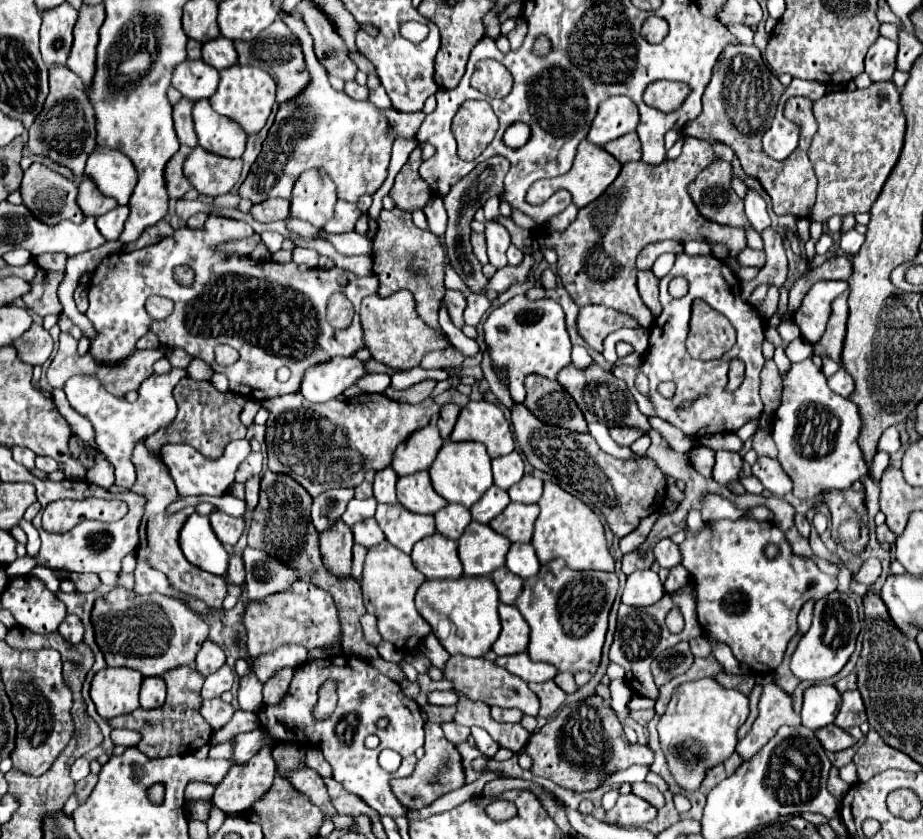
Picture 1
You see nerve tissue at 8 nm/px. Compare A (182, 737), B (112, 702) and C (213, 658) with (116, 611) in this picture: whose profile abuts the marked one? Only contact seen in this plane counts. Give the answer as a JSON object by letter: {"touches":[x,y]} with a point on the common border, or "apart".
{"A":{"touches":[176,667]},"B":{"touches":[127,666]},"C":{"touches":[199,650]}}

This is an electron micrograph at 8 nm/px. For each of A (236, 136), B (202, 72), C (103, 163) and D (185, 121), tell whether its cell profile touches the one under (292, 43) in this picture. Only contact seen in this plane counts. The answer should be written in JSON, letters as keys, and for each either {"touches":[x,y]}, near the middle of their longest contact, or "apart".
{"A":"apart","B":"apart","C":"apart","D":"apart"}

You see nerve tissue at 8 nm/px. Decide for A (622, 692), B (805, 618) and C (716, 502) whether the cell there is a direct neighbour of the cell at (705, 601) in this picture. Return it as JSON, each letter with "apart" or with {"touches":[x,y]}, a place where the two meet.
{"A":"apart","B":{"touches":[799,612]},"C":{"touches":[725,518]}}

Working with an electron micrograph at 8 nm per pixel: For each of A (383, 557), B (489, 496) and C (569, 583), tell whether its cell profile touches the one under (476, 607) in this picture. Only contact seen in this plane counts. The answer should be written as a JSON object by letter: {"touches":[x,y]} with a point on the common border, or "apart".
{"A":{"touches":[417,610]},"B":"apart","C":"apart"}

